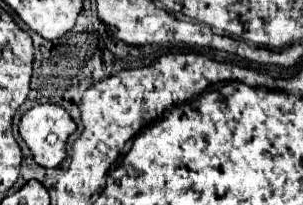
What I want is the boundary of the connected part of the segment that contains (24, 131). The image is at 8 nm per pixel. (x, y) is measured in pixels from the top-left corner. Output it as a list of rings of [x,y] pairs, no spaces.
[[[44,103],[44,105],[36,105],[24,113],[24,117],[20,119],[18,131],[20,131],[20,137],[24,139],[24,143],[28,145],[28,149],[32,151],[34,161],[40,167],[52,169],[52,167],[58,167],[62,163],[62,159],[66,157],[66,139],[76,131],[76,123],[60,105]]]

